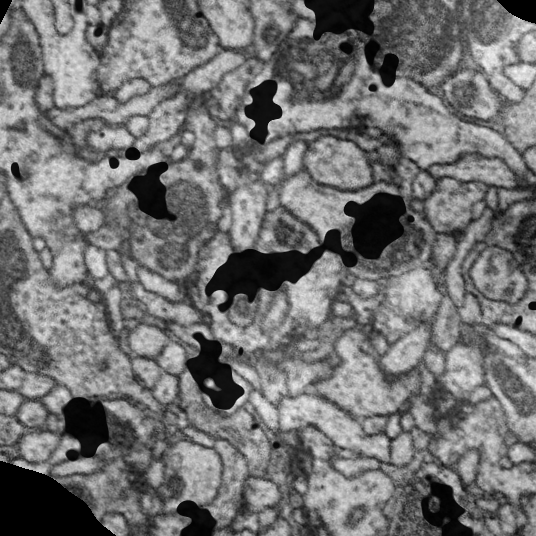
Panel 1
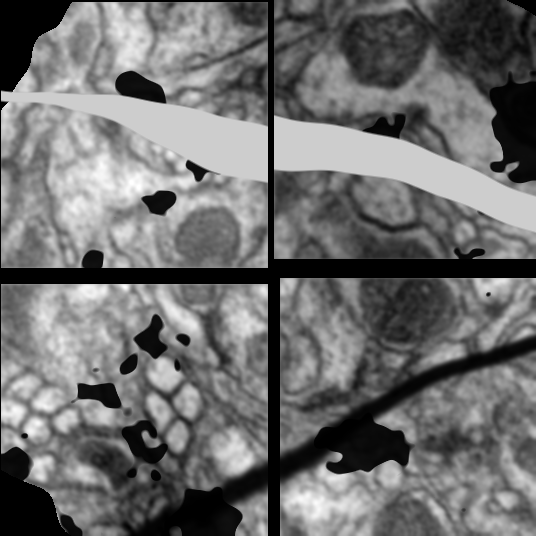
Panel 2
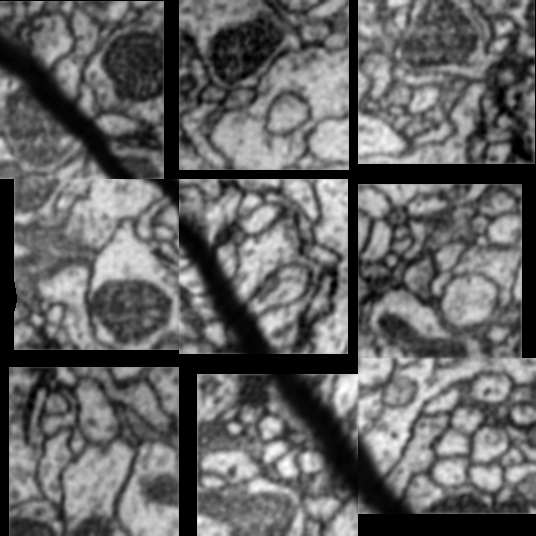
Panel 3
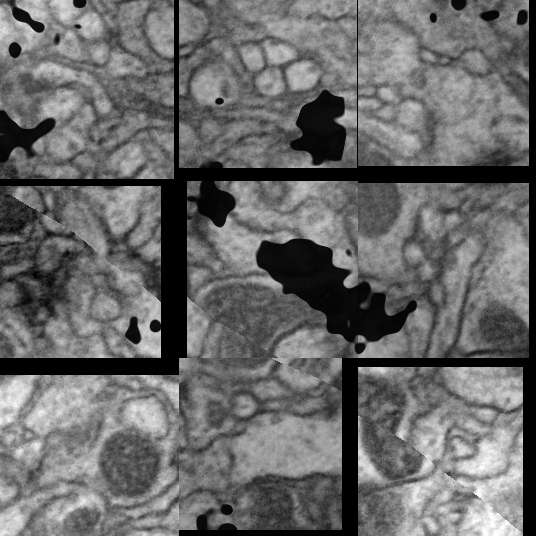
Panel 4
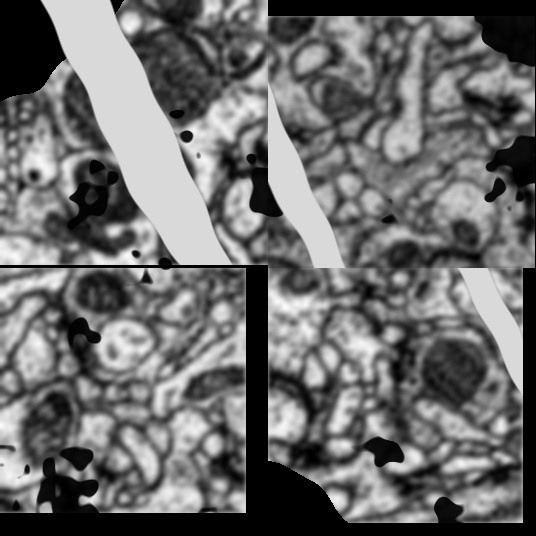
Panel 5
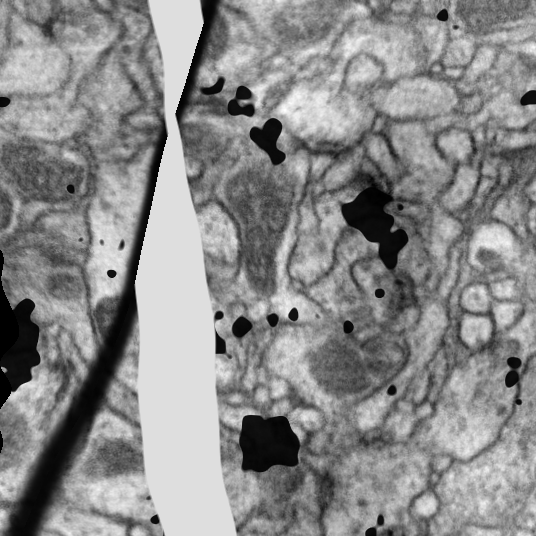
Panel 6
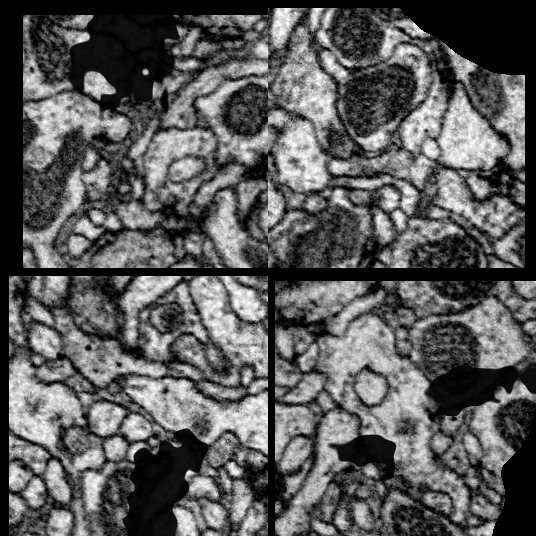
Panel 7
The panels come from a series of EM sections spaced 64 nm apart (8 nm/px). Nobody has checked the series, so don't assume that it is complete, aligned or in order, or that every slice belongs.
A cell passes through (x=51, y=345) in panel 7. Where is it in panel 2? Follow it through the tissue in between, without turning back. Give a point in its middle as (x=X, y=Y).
(x=124, y=232)

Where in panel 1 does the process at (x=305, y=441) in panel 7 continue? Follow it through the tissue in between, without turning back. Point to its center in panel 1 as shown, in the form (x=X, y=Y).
(x=305, y=410)

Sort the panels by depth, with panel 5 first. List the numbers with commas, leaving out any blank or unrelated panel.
5, 1, 2, 4, 6, 3, 7

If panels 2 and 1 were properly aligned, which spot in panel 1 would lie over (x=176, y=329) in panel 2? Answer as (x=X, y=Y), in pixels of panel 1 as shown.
(x=154, y=298)

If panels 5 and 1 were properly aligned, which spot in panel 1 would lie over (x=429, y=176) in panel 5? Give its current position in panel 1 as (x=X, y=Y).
(x=211, y=428)

